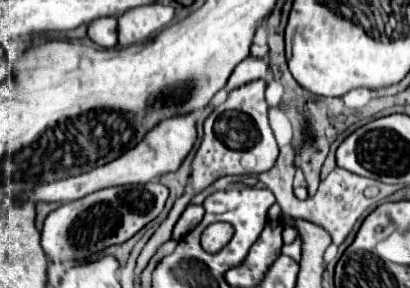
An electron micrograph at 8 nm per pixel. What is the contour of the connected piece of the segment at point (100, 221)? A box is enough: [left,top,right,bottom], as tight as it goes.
[40,183,168,263]

